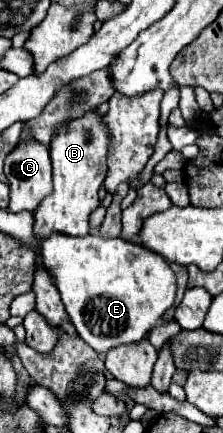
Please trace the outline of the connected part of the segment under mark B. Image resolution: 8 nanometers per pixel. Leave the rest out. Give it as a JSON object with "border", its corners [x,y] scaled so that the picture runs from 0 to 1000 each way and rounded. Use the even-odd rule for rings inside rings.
{"border":[[[435,249],[256,291],[220,342],[238,370],[238,443],[157,485],[157,536],[175,550],[211,550],[229,536],[318,545],[381,545],[399,536],[399,494],[444,476],[435,443],[480,406],[489,333],[489,305]]]}

